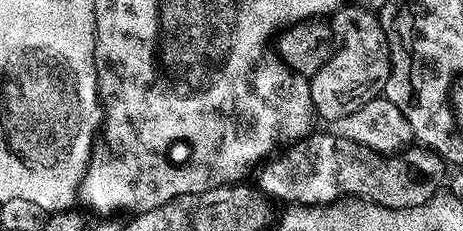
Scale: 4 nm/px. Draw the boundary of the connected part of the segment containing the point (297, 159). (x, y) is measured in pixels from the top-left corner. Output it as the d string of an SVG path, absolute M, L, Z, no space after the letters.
M313 132L302 141L293 142L291 146L283 152L277 153L271 160L265 161L259 167L256 186L269 199L294 206L325 206L327 202L338 202L341 198L351 196L364 198L368 202L376 202L379 206L386 208L410 208L441 193L443 186L440 185L443 182L445 185L446 182L444 169L446 169L444 159L433 150L419 144L403 151L399 156L385 156L354 140L342 140L330 132L324 132L324 134Z

